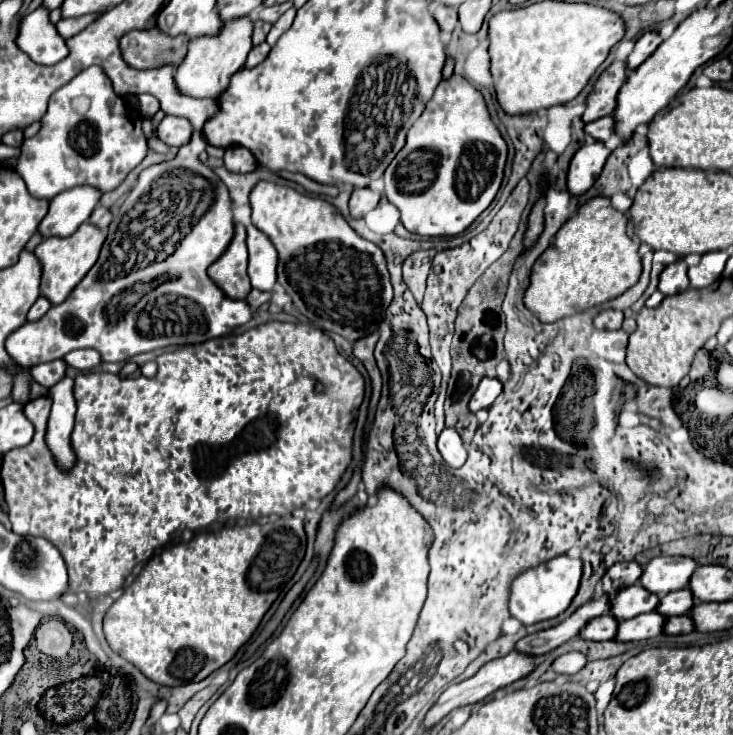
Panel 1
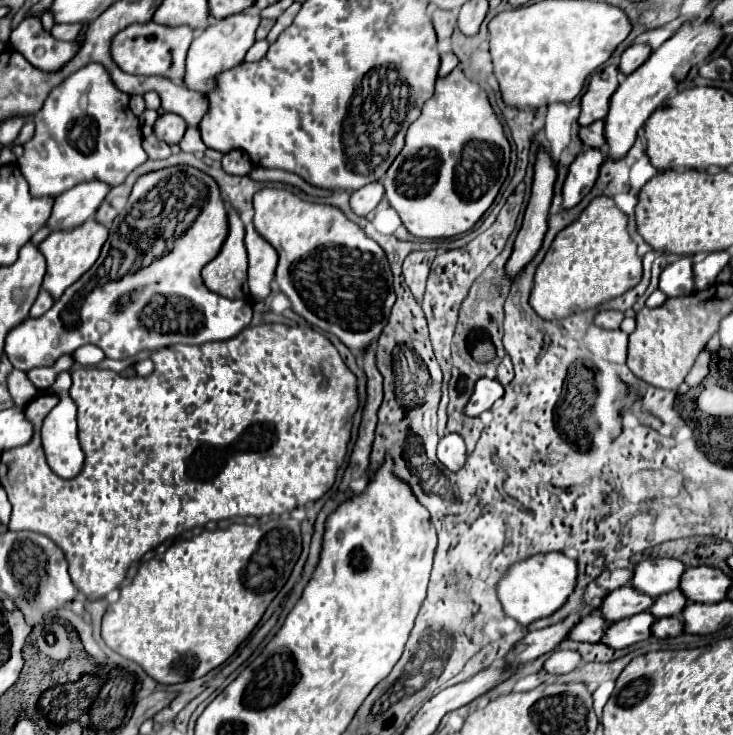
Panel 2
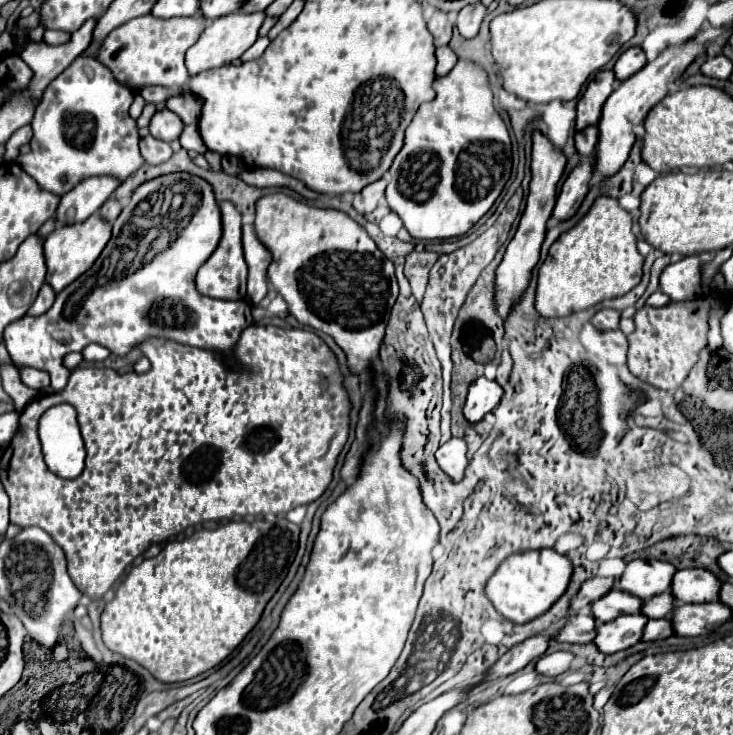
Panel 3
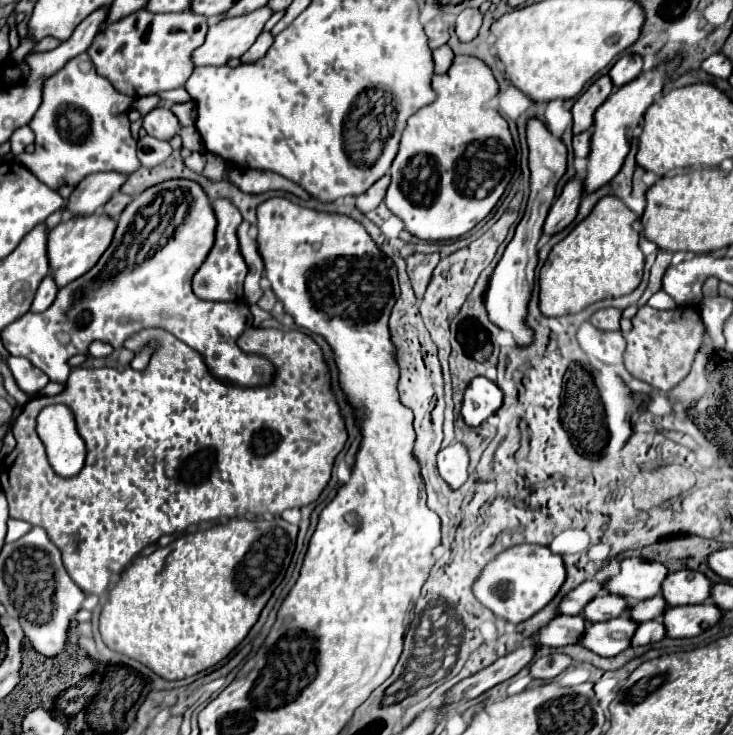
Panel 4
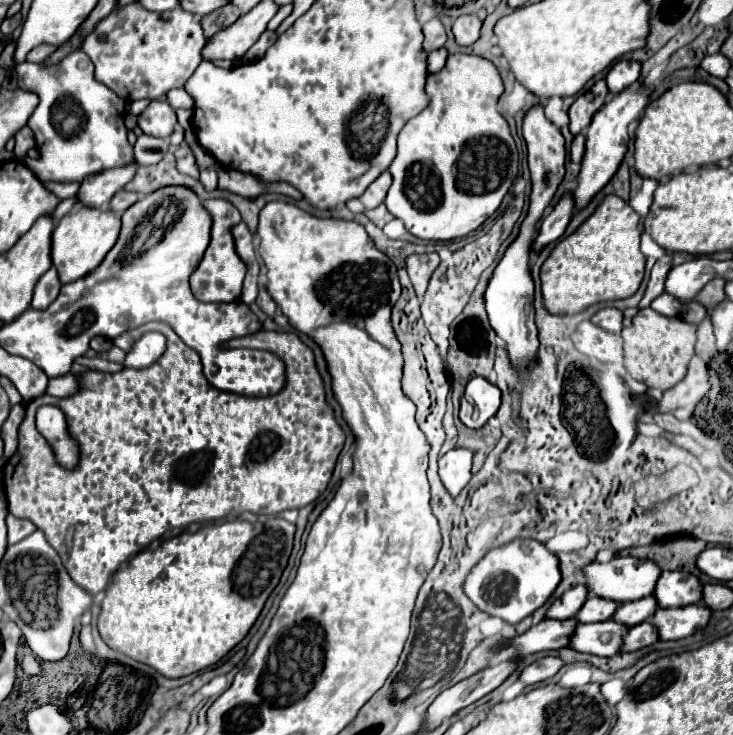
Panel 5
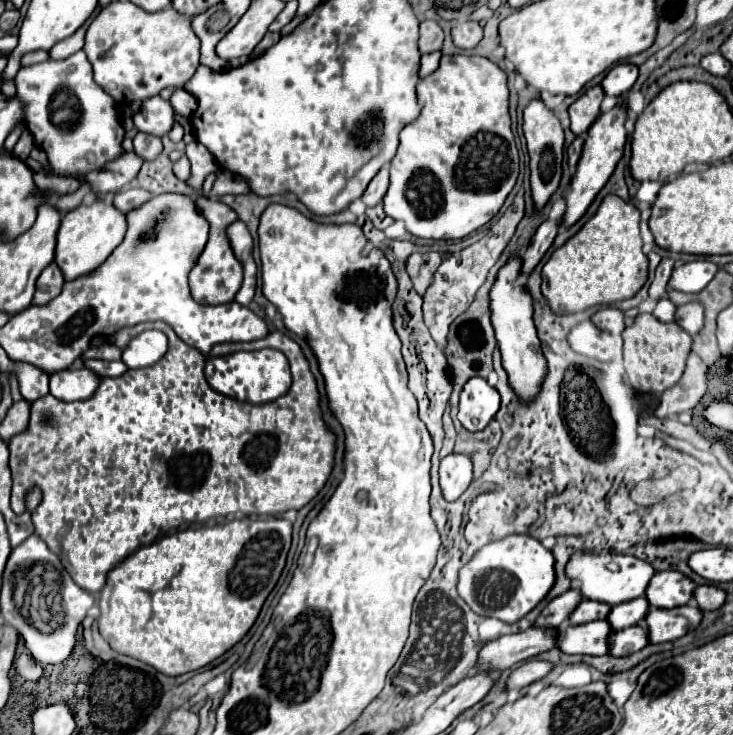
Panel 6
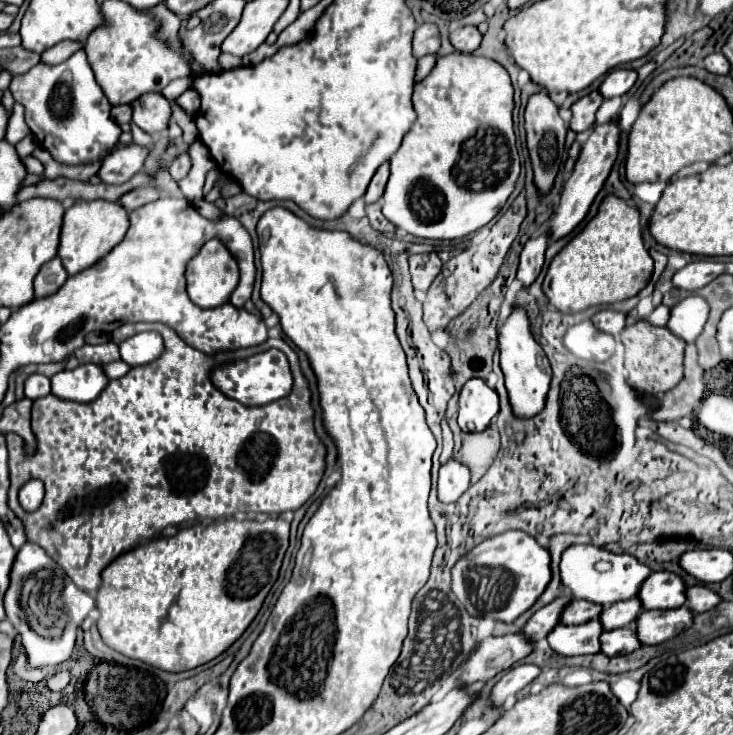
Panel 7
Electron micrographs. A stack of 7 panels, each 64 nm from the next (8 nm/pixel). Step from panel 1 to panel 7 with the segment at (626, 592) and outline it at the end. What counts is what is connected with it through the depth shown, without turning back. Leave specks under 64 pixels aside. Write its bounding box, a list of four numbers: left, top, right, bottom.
[560,600,602,624]

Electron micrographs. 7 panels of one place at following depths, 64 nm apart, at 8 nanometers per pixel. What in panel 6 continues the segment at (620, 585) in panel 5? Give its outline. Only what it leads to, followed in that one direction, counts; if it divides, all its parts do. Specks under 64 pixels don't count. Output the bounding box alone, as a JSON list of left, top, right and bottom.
[566,554,656,606]

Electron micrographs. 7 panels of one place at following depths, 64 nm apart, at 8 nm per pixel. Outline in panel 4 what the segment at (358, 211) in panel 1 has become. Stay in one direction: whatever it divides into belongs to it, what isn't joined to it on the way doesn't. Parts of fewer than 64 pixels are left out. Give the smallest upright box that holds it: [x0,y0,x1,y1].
[356,176,390,214]

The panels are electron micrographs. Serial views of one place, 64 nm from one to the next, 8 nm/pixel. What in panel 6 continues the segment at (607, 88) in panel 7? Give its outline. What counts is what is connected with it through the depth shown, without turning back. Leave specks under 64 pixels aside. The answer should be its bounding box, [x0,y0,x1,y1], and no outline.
[602,64,638,96]

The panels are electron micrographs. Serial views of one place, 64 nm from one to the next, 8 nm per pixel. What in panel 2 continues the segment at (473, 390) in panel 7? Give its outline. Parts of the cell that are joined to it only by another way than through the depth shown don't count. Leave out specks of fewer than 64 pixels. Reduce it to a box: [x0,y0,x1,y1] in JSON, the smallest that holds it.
[466,378,504,416]

